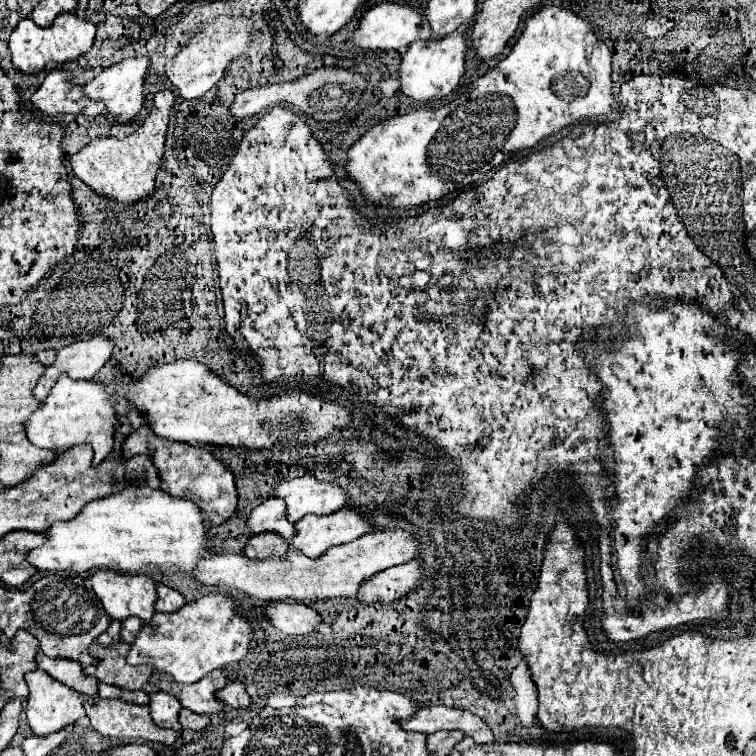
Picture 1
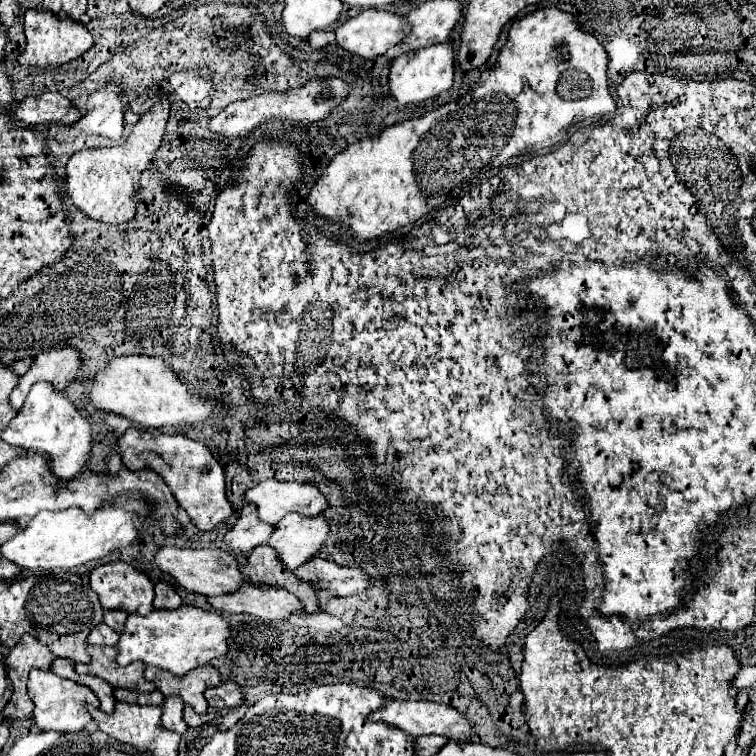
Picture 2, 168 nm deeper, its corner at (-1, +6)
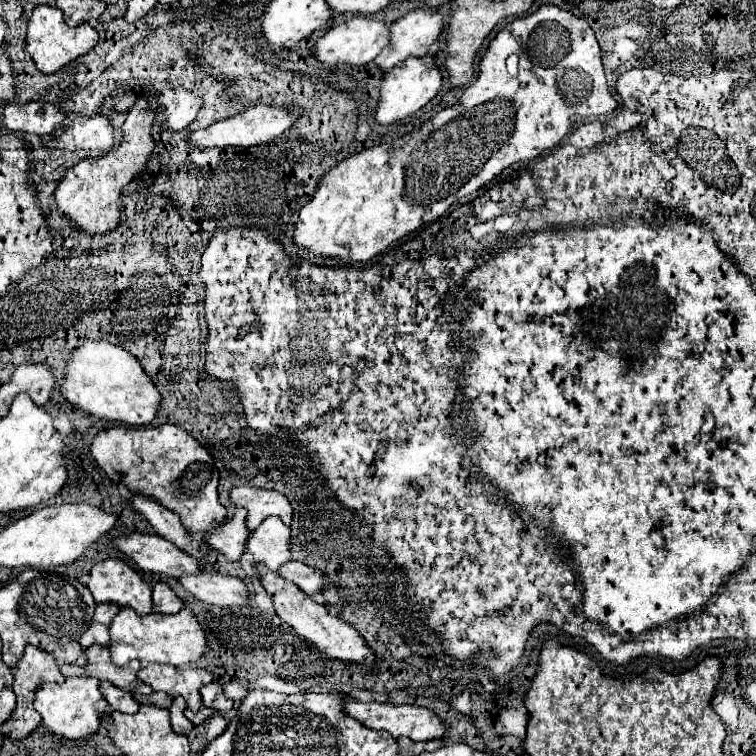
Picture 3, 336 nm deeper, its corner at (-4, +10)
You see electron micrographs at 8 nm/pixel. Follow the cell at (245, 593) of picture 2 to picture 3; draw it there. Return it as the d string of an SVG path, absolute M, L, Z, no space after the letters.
M202 572L198 576L182 576L182 586L204 604L214 606L246 606L250 592L242 578L222 576L220 572Z

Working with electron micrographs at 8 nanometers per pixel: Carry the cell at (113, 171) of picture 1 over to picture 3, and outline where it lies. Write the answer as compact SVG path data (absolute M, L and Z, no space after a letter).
M134 104L128 110L128 118L122 126L124 136L120 146L112 148L108 154L100 158L86 158L78 162L74 168L66 172L66 176L60 180L58 188L54 190L54 198L58 202L58 208L70 218L70 222L90 234L104 234L120 224L120 196L124 186L146 168L146 162L156 148L156 142L152 138L152 124L154 124L156 112L150 110L146 104Z

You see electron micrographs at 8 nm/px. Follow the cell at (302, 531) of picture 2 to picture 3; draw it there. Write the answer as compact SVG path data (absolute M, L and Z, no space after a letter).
M266 518L248 538L246 550L252 552L256 562L264 562L270 570L278 570L284 562L292 560L290 526L282 520Z

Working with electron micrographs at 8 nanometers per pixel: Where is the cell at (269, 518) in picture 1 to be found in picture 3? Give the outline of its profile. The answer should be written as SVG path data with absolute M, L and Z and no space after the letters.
M238 508L230 520L226 520L222 526L218 526L210 534L210 540L208 540L212 548L216 548L218 552L222 552L232 562L240 560L240 556L246 550L248 536L252 534L246 528L244 520L246 520L246 512L244 512L244 508Z

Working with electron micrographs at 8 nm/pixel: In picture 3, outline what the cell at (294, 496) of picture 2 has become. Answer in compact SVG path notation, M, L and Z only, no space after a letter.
M242 486L230 492L230 500L234 506L248 510L246 526L250 530L256 530L268 516L278 516L280 520L284 520L284 524L292 522L292 506L288 498L276 490Z

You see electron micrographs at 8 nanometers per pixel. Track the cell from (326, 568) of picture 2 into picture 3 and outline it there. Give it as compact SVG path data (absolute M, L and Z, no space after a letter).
M288 562L288 564L284 564L284 568L278 570L278 574L282 578L294 582L308 596L322 592L324 590L324 584L326 584L326 576L322 572L314 570L308 564L302 564L302 562Z

